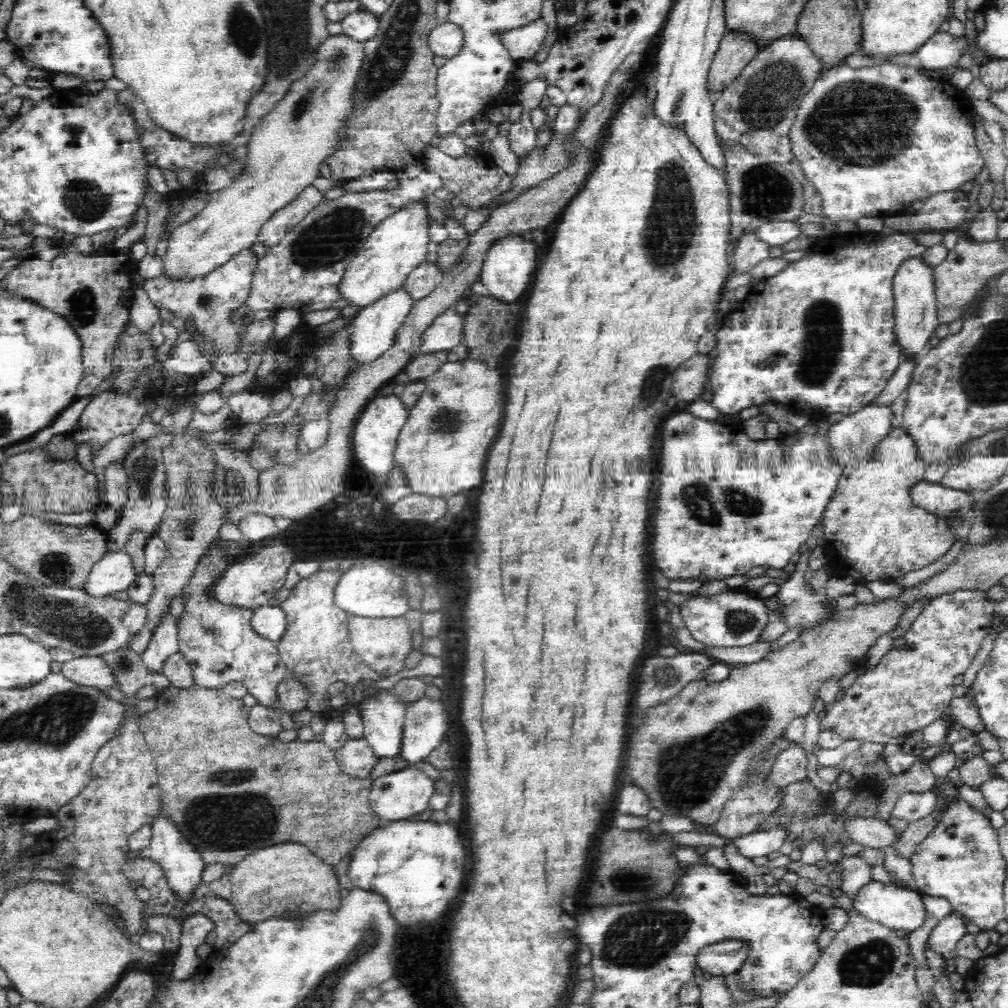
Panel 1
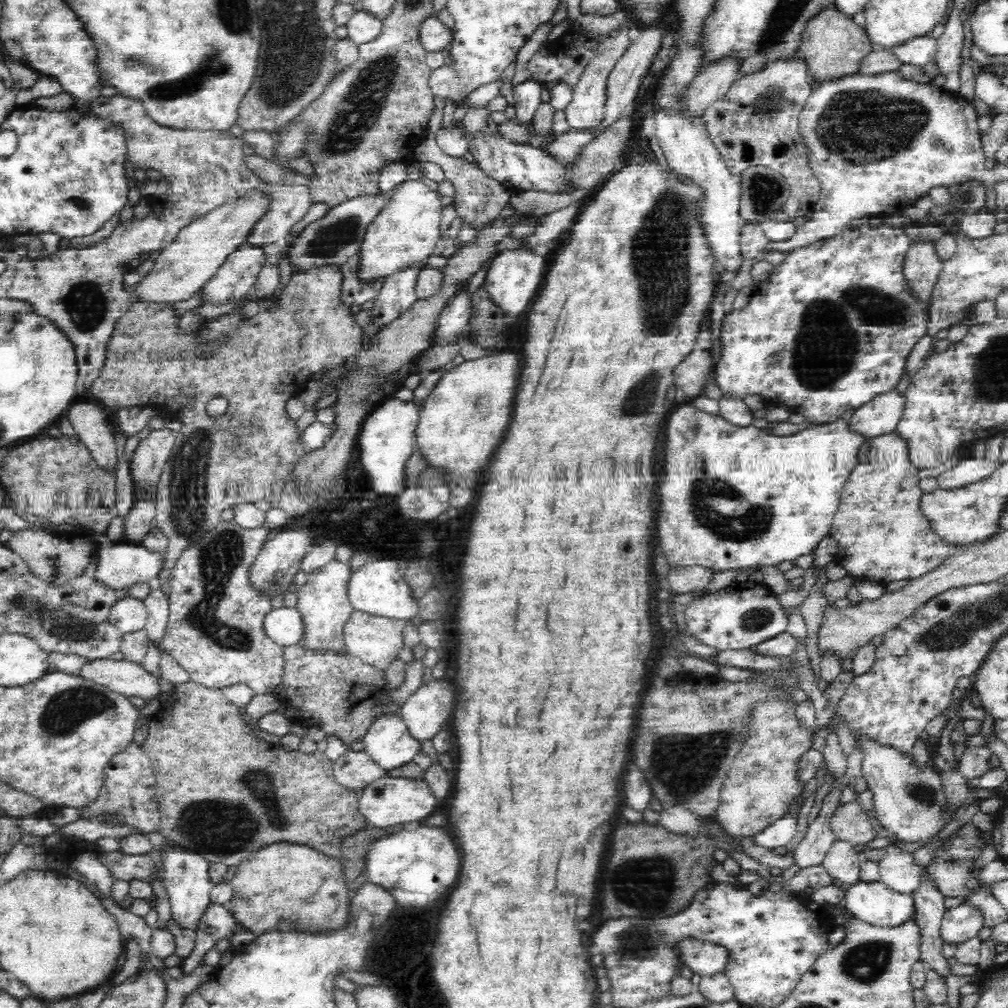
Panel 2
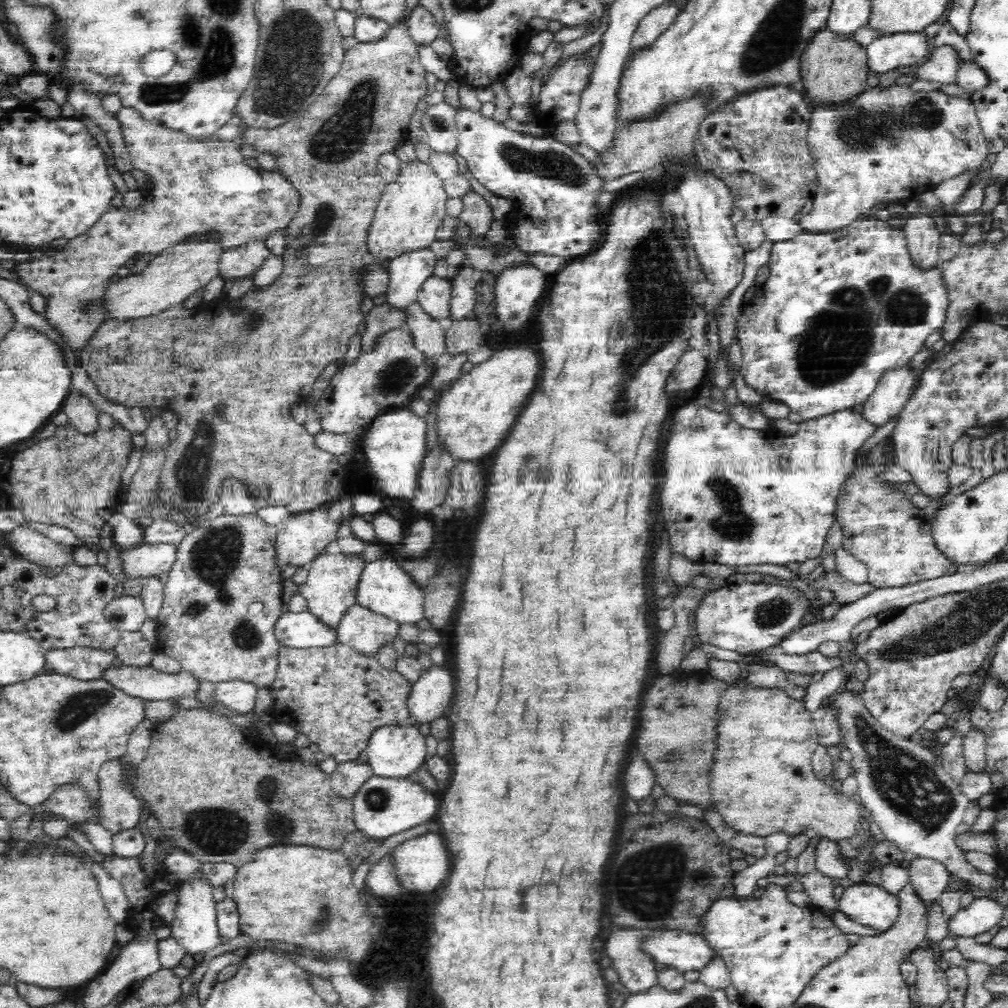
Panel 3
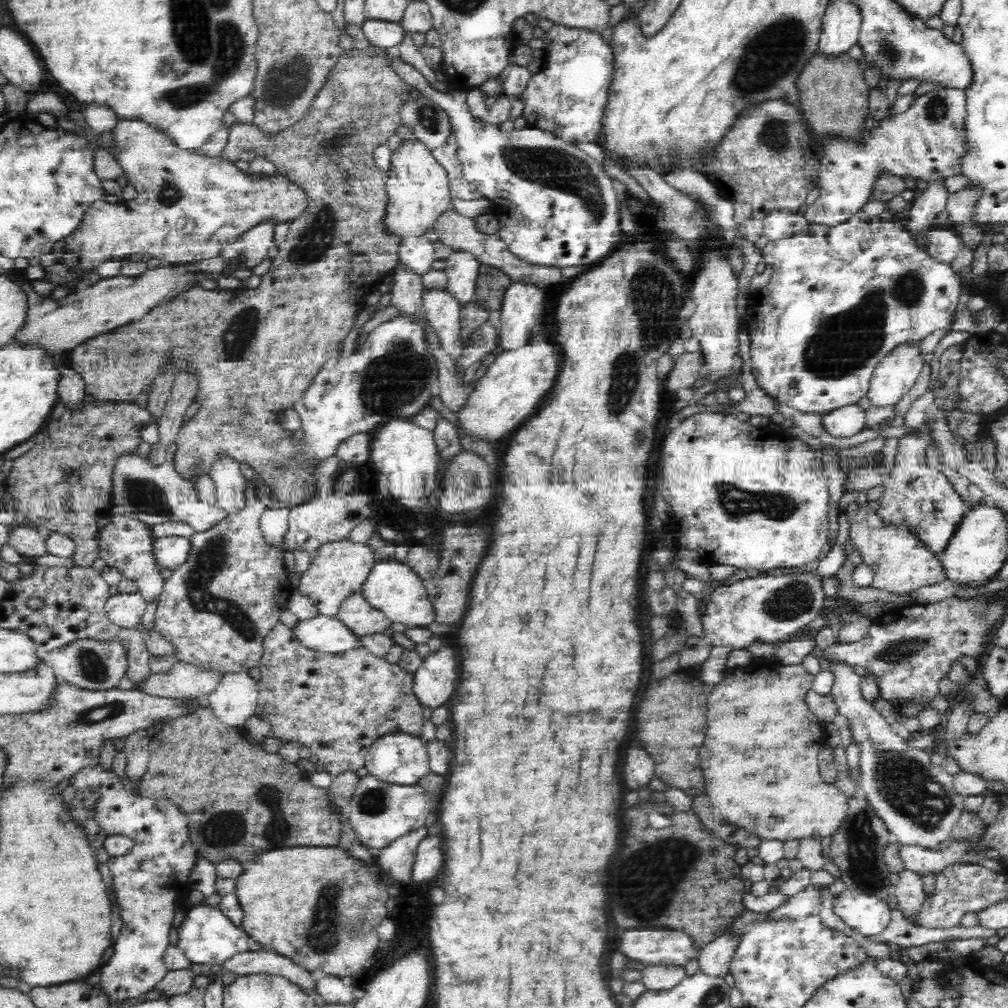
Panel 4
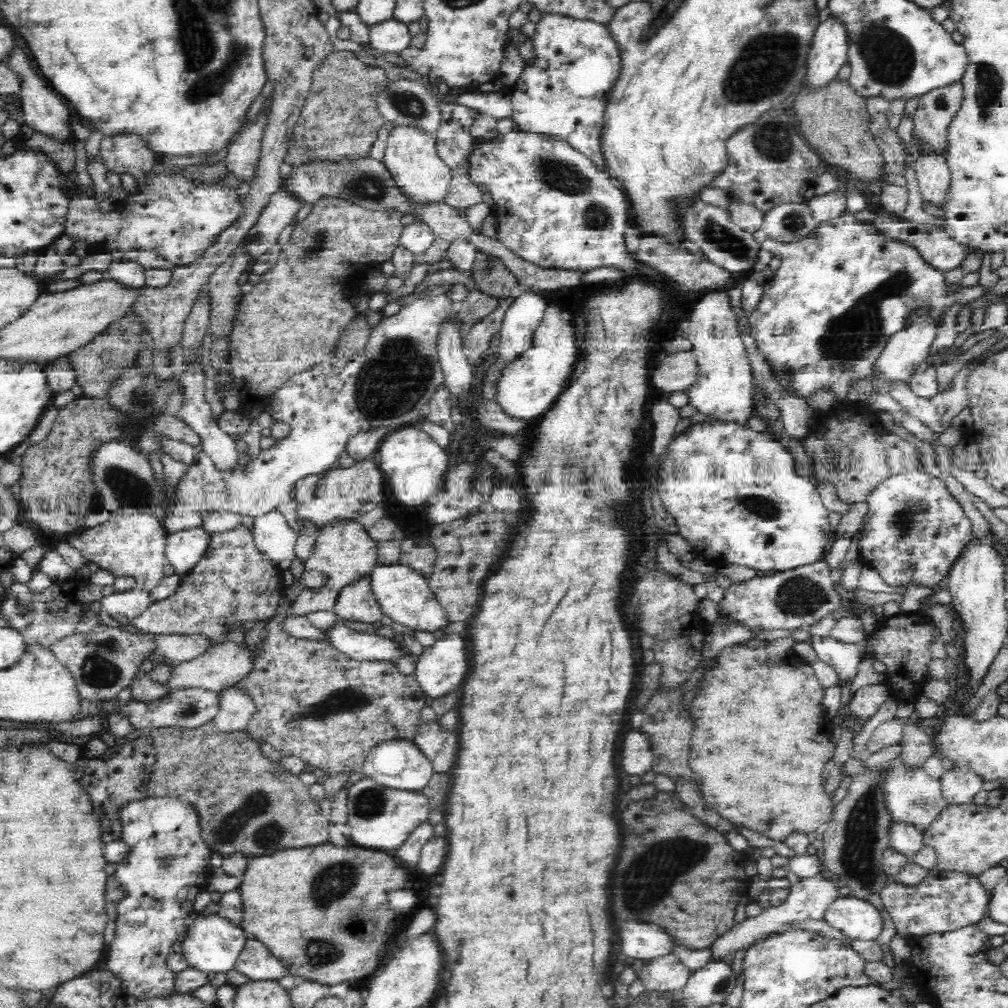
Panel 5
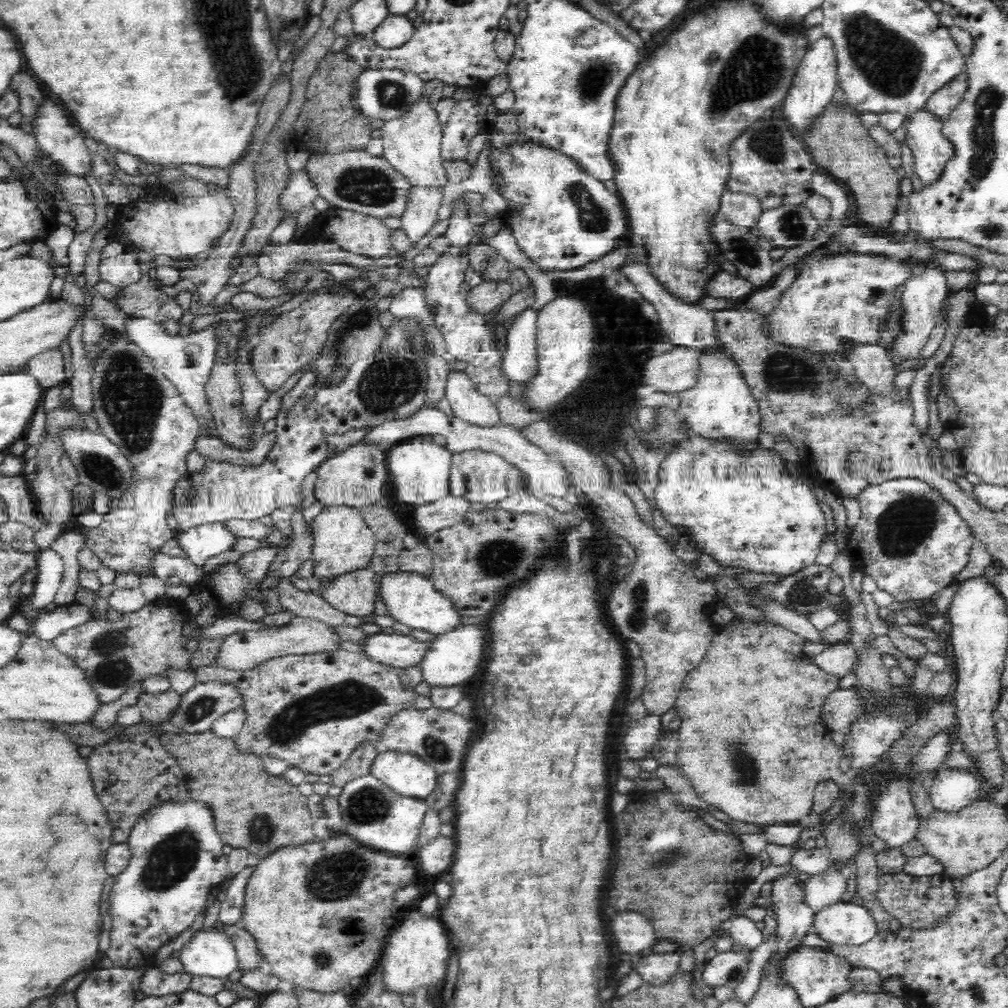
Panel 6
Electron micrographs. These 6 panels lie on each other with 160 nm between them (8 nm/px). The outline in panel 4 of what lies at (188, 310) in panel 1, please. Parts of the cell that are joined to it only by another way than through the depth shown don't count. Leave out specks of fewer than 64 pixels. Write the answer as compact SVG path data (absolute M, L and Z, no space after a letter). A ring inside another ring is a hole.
M264 220L260 224L246 230L238 236L233 244L222 250L220 257L228 260L242 260L245 269L254 269L269 254L269 249L274 245L274 228L277 220Z

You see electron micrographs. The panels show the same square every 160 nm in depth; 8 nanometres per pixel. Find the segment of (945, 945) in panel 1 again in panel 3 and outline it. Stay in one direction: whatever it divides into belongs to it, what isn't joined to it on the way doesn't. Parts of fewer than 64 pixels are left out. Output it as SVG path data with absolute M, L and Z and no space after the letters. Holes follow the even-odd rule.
M976 898L966 910L956 912L948 926L958 936L973 937L994 928L1004 919L1004 908L987 898Z

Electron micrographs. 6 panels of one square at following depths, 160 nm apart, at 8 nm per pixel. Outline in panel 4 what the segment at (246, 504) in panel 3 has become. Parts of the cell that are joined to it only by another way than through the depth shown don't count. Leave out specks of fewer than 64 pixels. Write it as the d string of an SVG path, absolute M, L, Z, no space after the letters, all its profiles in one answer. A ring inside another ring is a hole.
M220 451L210 465L208 475L216 488L216 504L228 514L238 514L245 507L246 480L240 471L240 462Z

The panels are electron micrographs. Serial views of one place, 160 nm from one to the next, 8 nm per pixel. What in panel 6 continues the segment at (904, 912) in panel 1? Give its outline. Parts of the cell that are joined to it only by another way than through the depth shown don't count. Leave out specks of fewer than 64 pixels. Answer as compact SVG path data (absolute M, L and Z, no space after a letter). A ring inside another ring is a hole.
M837 902L815 914L814 930L828 944L862 946L878 932L874 919L858 902Z

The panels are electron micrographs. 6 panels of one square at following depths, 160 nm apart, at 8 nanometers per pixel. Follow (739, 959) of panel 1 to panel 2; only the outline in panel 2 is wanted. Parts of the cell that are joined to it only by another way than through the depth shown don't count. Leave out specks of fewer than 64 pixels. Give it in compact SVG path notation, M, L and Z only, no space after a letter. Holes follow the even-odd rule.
M683 938L673 946L673 952L694 974L706 976L726 970L727 950L711 942Z

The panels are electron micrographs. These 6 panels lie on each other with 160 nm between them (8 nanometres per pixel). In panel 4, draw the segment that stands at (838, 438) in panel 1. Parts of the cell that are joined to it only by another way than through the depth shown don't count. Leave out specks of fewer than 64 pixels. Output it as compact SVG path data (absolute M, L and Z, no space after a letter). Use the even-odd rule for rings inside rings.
M920 342L898 344L874 367L866 394L867 403L877 407L898 403L914 386L923 364Z

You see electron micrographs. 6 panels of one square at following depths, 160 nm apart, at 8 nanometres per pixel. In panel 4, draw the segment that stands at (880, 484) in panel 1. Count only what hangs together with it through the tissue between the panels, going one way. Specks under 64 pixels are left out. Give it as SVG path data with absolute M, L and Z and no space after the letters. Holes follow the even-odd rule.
M854 501L848 504L844 512L850 522L849 542L860 548L860 561L869 566L874 573L872 588L902 596L946 581L941 559L932 556L931 552L928 552L926 547L903 526L886 528L879 522L875 509L870 509L868 503L862 505Z

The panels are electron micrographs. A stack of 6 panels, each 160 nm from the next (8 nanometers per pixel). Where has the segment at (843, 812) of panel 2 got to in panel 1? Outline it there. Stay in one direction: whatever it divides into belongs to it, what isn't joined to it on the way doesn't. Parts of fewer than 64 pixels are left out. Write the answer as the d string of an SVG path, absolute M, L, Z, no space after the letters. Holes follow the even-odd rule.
M854 816L844 822L844 831L849 842L883 849L885 846L897 842L896 831L887 823L878 818Z

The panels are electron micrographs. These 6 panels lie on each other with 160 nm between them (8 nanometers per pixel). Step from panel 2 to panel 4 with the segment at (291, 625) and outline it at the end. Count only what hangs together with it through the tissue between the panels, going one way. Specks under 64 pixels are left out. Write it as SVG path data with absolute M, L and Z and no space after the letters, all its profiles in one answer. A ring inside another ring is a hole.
M318 615L312 620L300 620L292 629L302 645L318 652L344 654L360 648L358 635L337 616Z

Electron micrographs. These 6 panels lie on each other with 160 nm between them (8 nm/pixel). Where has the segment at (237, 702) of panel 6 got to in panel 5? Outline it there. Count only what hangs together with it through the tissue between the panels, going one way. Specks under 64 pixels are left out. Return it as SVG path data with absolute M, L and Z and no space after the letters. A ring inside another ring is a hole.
M178 688L172 690L164 699L153 704L144 704L132 700L123 707L129 714L134 729L152 730L158 728L196 729L213 722L221 704L221 692L202 688Z

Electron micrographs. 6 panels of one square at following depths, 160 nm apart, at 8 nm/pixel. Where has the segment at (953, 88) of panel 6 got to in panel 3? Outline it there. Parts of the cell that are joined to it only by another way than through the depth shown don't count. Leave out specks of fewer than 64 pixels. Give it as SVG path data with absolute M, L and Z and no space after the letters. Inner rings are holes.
M892 85L890 88L885 88L884 90L878 88L867 89L855 101L848 102L848 104L836 105L840 105L840 108L829 108L829 105L824 105L824 108L813 108L810 126L808 126L808 148L815 160L814 168L817 173L818 188L812 198L814 207L810 210L810 214L806 214L799 221L800 227L807 232L832 232L844 228L858 220L862 214L868 214L872 208L896 208L899 204L902 205L913 198L917 198L922 192L932 190L933 187L938 186L938 184L944 182L947 178L958 176L958 174L967 170L976 169L982 172L990 162L989 145L980 130L974 105L970 103L968 98L946 95L941 90L914 92L909 86Z

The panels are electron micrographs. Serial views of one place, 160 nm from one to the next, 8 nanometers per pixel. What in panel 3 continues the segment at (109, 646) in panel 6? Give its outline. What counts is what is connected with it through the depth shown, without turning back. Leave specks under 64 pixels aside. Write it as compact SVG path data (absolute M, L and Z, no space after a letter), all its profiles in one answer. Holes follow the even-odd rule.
M74 645L72 648L49 650L45 654L45 668L47 672L90 683L90 680L104 679L106 670L112 668L116 656L115 650Z

